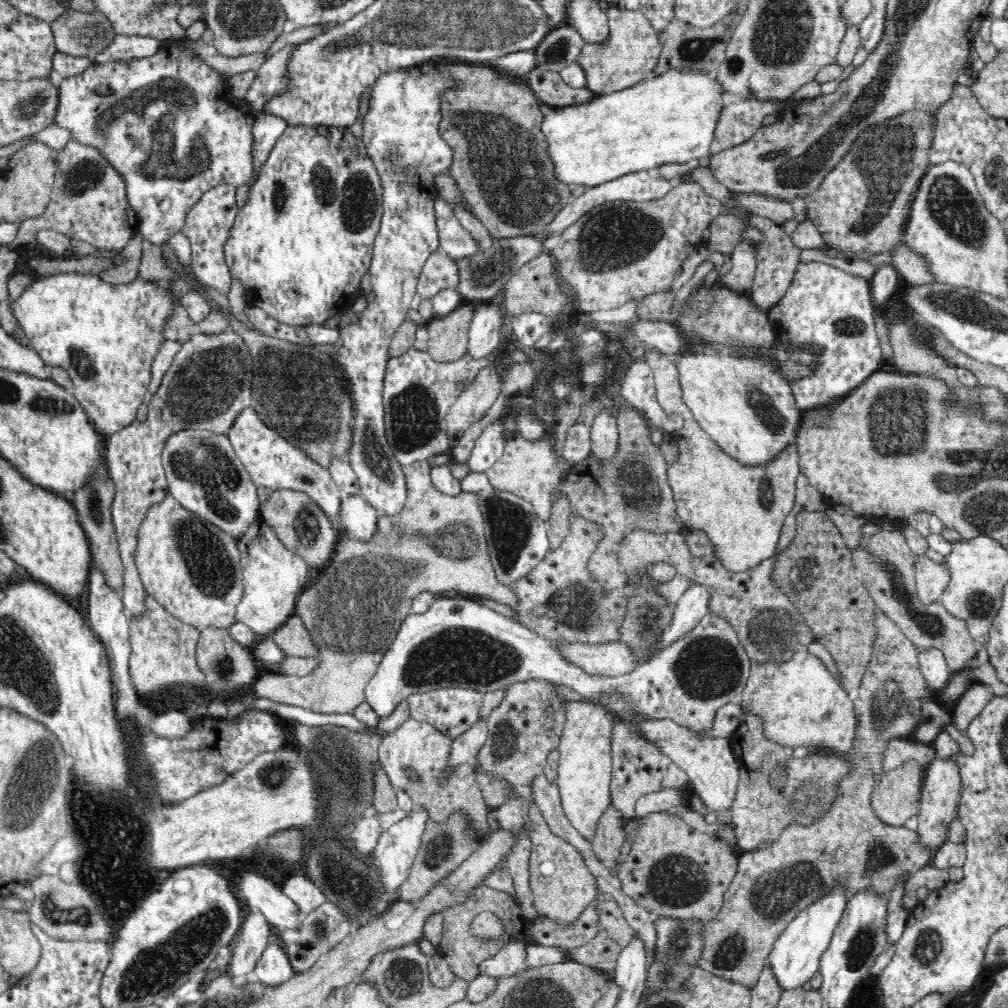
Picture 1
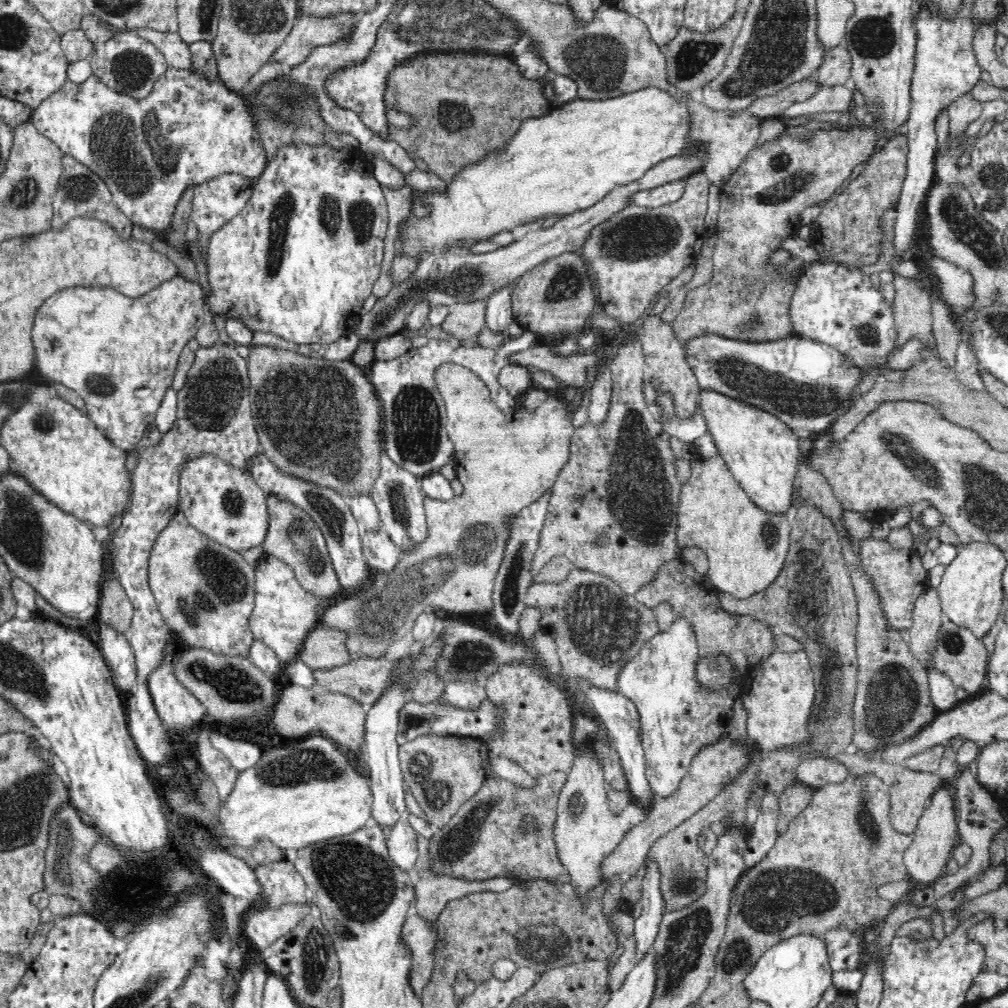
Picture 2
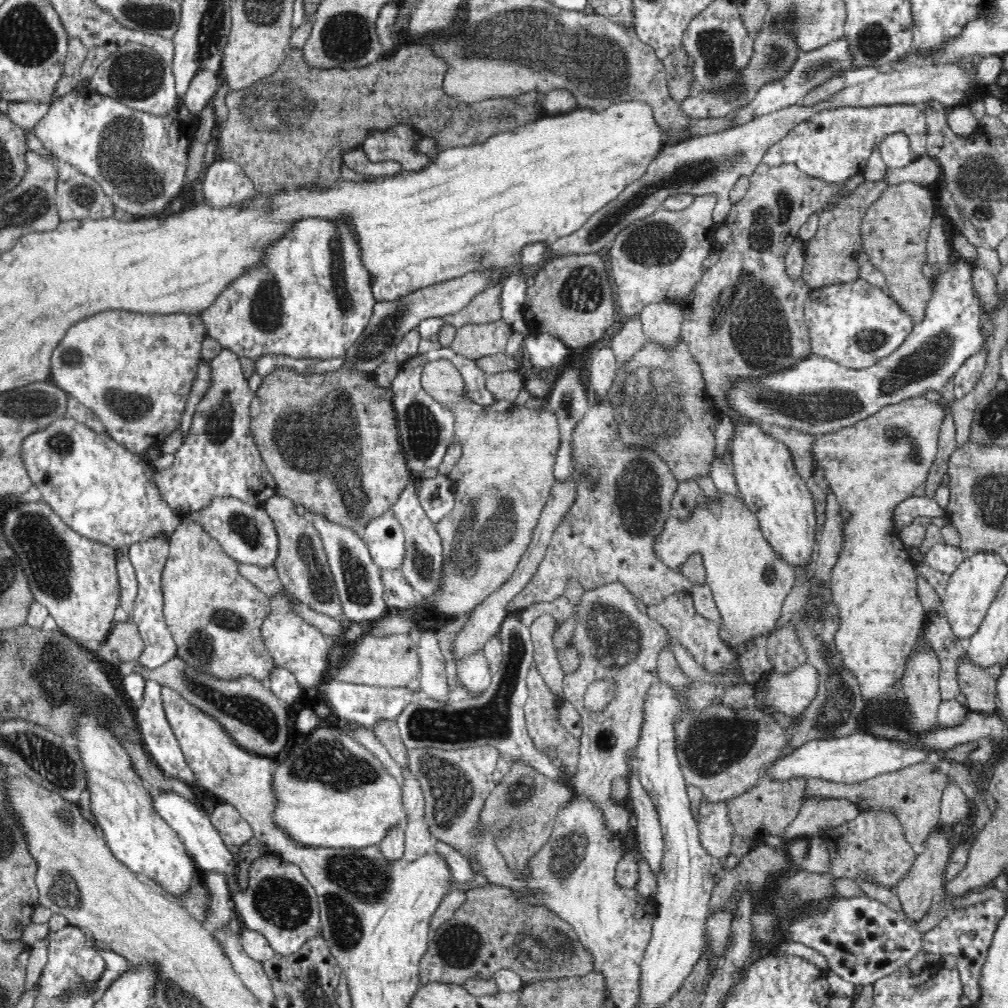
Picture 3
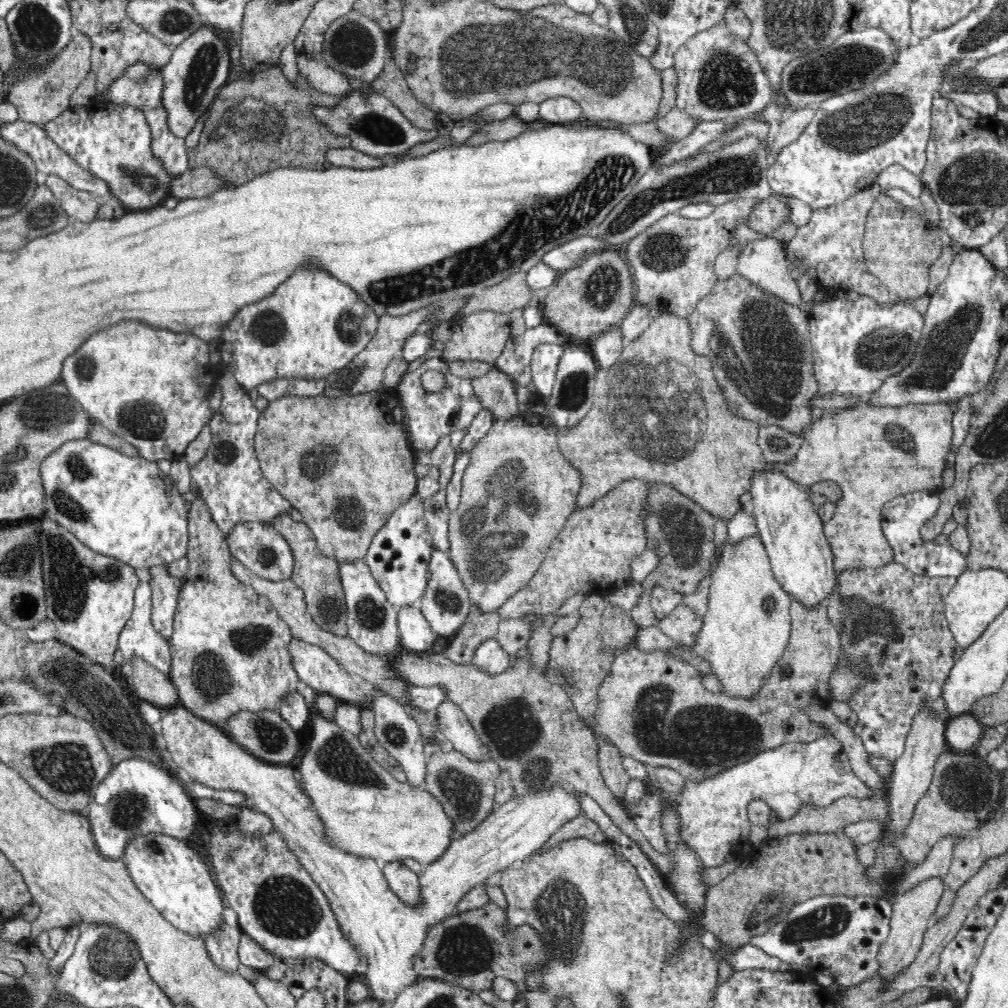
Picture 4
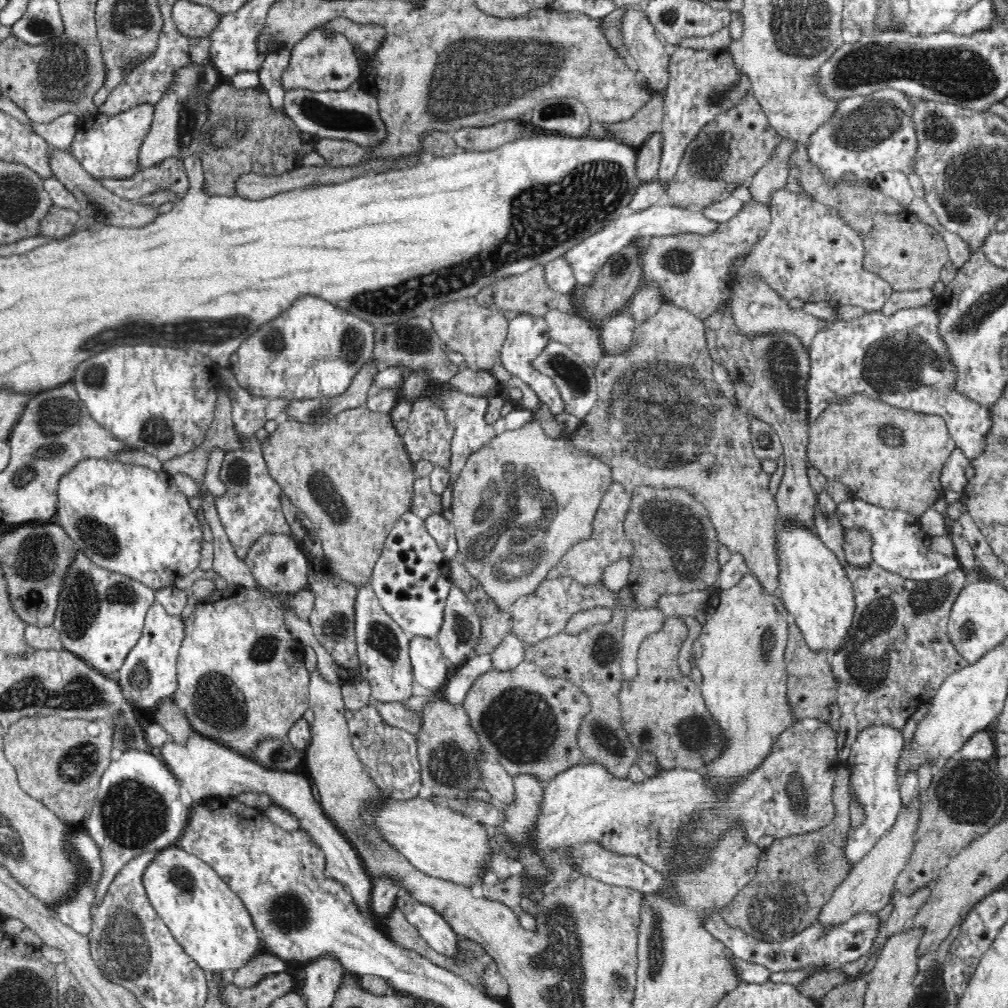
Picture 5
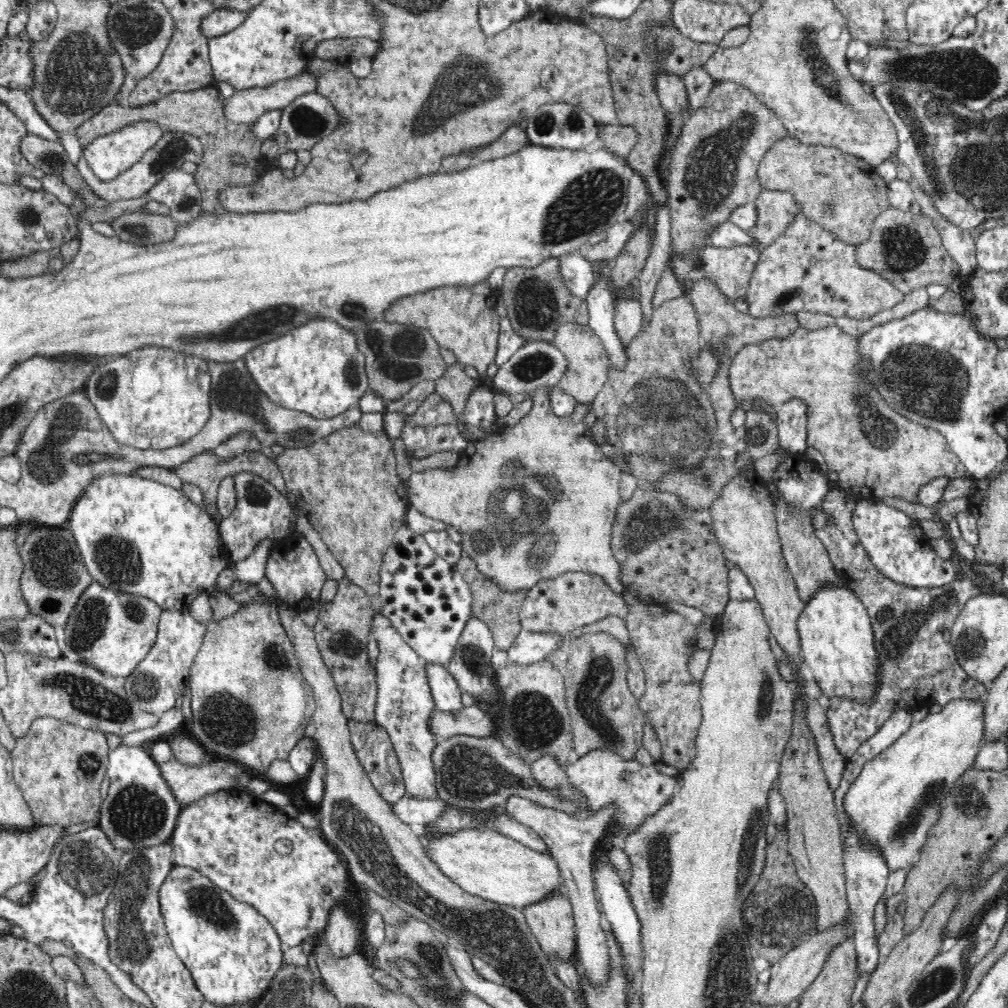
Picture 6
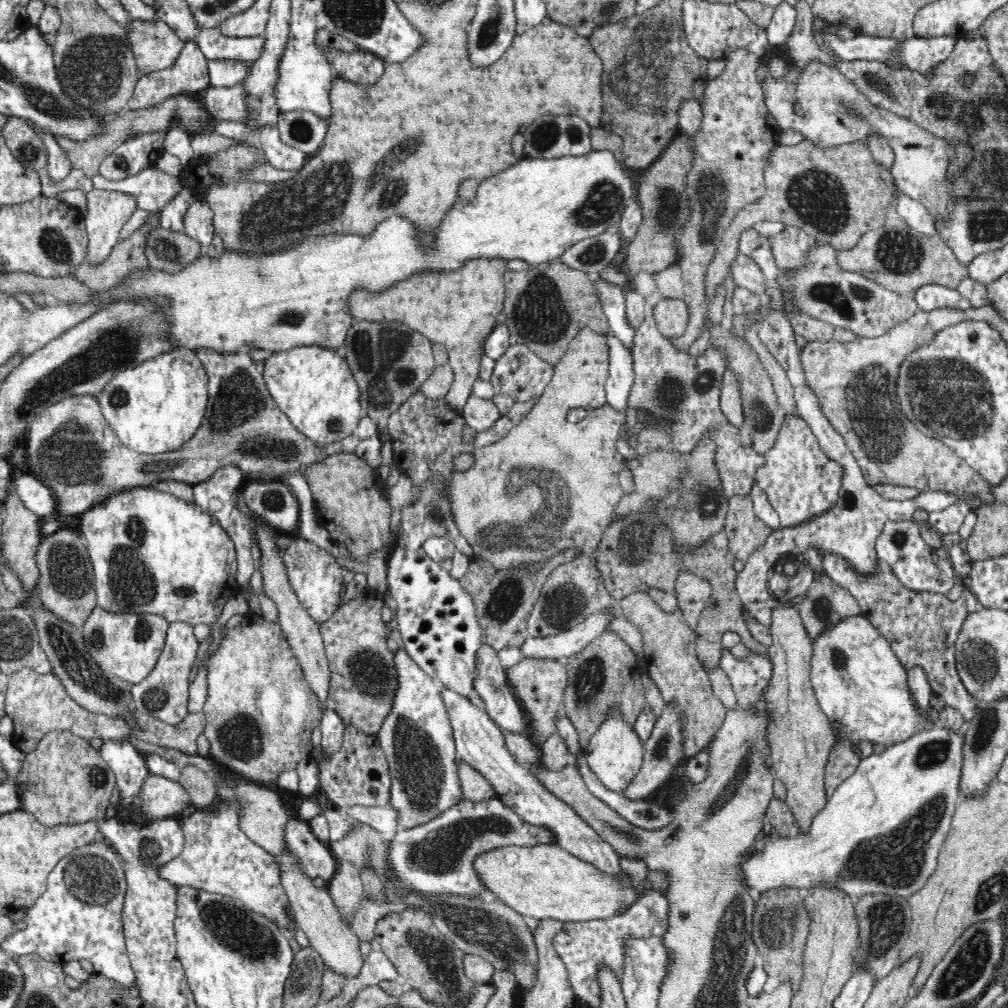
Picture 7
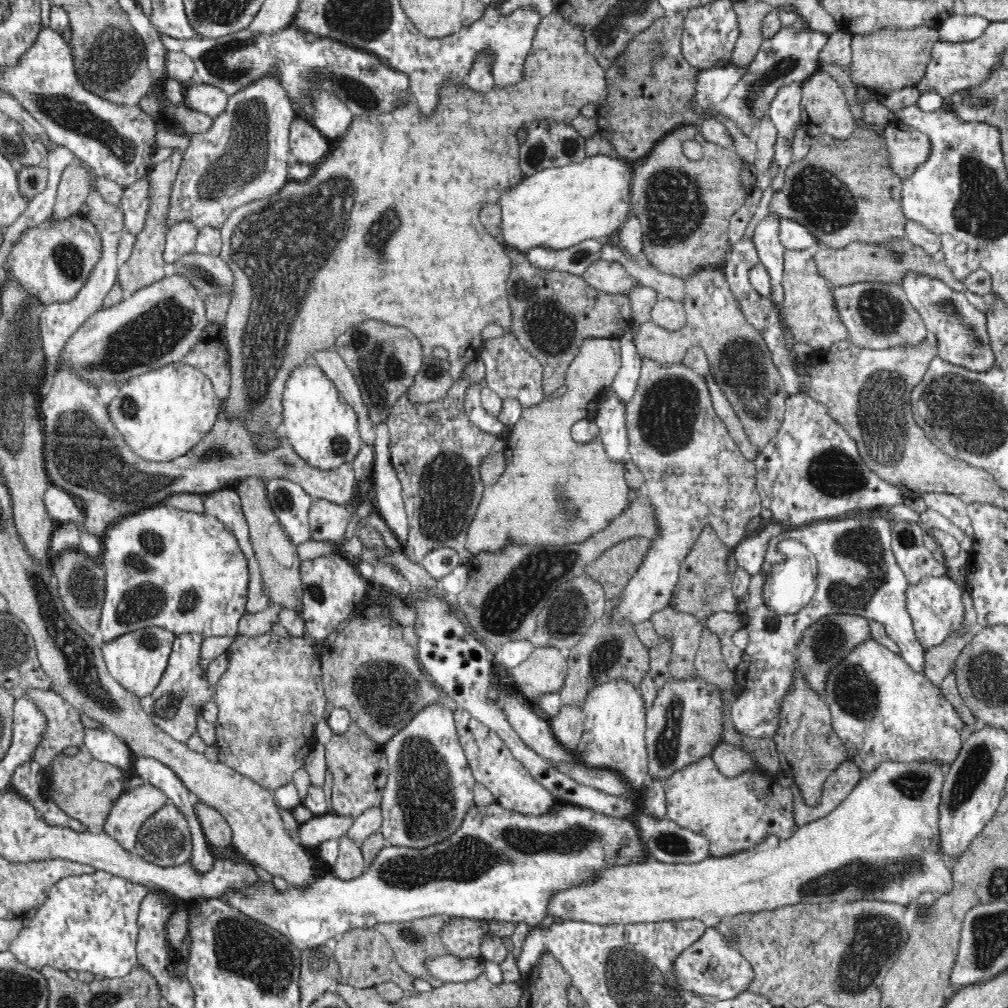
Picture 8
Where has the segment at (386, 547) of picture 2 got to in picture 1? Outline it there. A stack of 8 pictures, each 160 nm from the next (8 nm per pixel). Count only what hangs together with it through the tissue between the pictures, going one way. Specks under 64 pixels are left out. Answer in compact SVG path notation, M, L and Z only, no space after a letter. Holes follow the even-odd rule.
M342 494L339 518L354 538L369 540L376 535L376 509L359 494Z

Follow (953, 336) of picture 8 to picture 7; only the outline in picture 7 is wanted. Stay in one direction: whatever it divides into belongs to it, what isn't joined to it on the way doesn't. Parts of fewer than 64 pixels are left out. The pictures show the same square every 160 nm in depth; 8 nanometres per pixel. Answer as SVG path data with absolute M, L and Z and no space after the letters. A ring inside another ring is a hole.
M936 284L922 286L913 295L919 309L928 312L937 309L960 309L960 311L966 311L972 308L970 302L958 291Z

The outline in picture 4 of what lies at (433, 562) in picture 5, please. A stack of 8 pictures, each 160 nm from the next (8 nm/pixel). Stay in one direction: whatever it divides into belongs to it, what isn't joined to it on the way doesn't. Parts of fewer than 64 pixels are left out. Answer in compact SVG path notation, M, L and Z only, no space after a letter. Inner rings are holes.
M414 491L402 506L392 512L388 523L379 528L365 551L364 561L387 595L388 602L397 610L414 604L420 607L420 586L425 586L424 572L428 570L430 548L434 547L426 525L423 502L422 495Z

